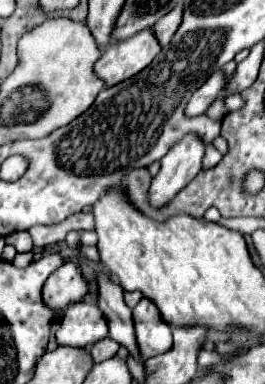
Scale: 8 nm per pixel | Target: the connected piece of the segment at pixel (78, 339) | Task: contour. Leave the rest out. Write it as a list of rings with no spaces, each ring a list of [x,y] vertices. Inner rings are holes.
[[[74,303],[64,315],[56,331],[56,343],[66,347],[90,347],[108,335],[108,323],[94,303]]]

